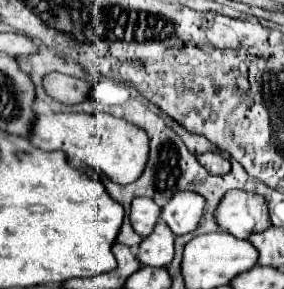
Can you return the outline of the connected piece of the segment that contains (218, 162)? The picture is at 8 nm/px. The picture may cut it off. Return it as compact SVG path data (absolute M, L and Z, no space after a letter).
M207 151L207 153L199 153L197 161L211 173L211 175L225 175L231 169L231 163L227 157L223 157L217 151Z

